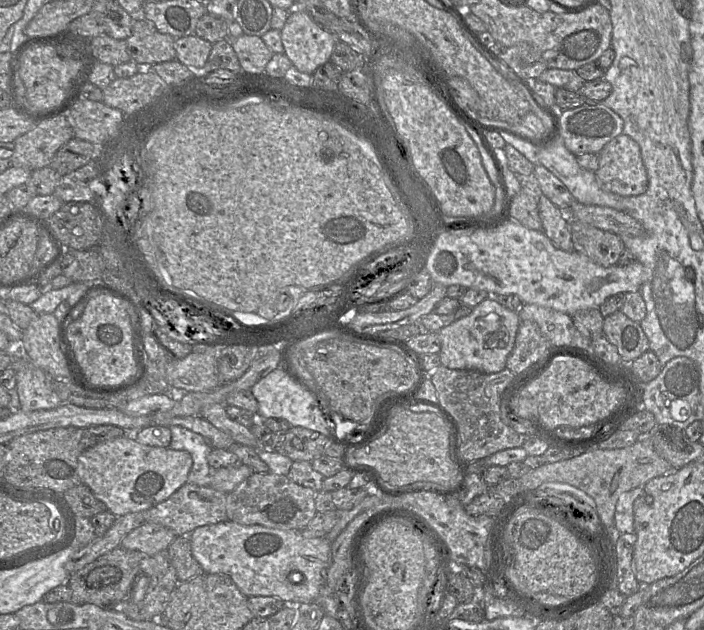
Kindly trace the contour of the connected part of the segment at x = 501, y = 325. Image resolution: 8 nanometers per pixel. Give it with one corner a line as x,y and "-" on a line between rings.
492,296
487,297
472,309
472,312
438,333
441,349
440,362
450,369
474,370
483,373
497,373
506,368
506,361
515,344
520,326
518,311
502,306

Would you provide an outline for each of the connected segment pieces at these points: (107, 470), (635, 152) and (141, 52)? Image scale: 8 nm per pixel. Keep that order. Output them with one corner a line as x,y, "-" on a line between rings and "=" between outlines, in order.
125,433
84,449
78,457
78,475
80,482
88,486
94,496
104,503
106,510
120,517
128,513
146,511
168,499
187,482
192,464
192,457
187,451
144,445
137,442
131,433
=
625,134
618,135
598,154
599,168
595,175
604,190
620,196
638,196
646,192
648,176
635,140
=
143,16
135,17
131,35
125,39
131,60
140,68
176,59
175,38
159,32
155,25

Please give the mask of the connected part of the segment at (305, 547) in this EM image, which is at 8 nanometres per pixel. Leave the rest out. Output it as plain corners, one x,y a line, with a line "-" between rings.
224,521
216,524
209,524
197,527
189,534
192,555
201,565
205,573
225,574
230,577
238,589
247,597
252,596
274,596
280,598
285,605
299,605
311,603
321,596
321,589
326,580
327,570
331,565
331,542
326,537
305,538
301,530
280,530
265,527
262,525
242,525
233,521

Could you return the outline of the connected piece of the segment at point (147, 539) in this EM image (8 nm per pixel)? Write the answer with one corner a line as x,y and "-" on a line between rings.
144,522
122,539
120,547
153,556
166,551
175,538
176,535
171,529

